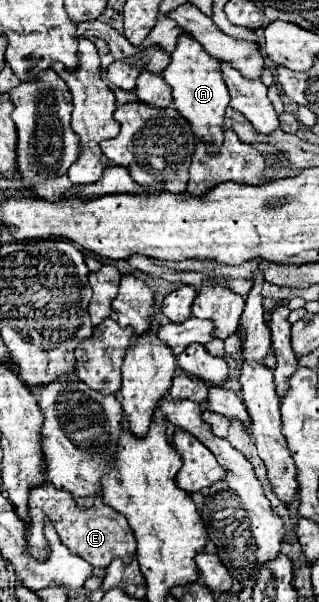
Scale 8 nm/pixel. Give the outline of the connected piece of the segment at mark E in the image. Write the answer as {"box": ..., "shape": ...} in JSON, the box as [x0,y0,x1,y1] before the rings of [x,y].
{"box":[29,467,135,567],"shape":[[[45,467],[45,481],[31,489],[29,493],[29,517],[31,517],[31,535],[29,535],[29,551],[31,555],[41,559],[41,535],[43,535],[43,519],[49,517],[61,543],[67,545],[69,549],[75,549],[77,555],[81,555],[87,563],[93,567],[107,567],[111,559],[119,557],[123,561],[129,561],[129,557],[135,553],[135,539],[133,531],[127,525],[127,519],[105,505],[95,505],[95,507],[79,507],[75,497],[67,491],[55,489],[55,485],[49,483],[47,479],[47,467]]]}

